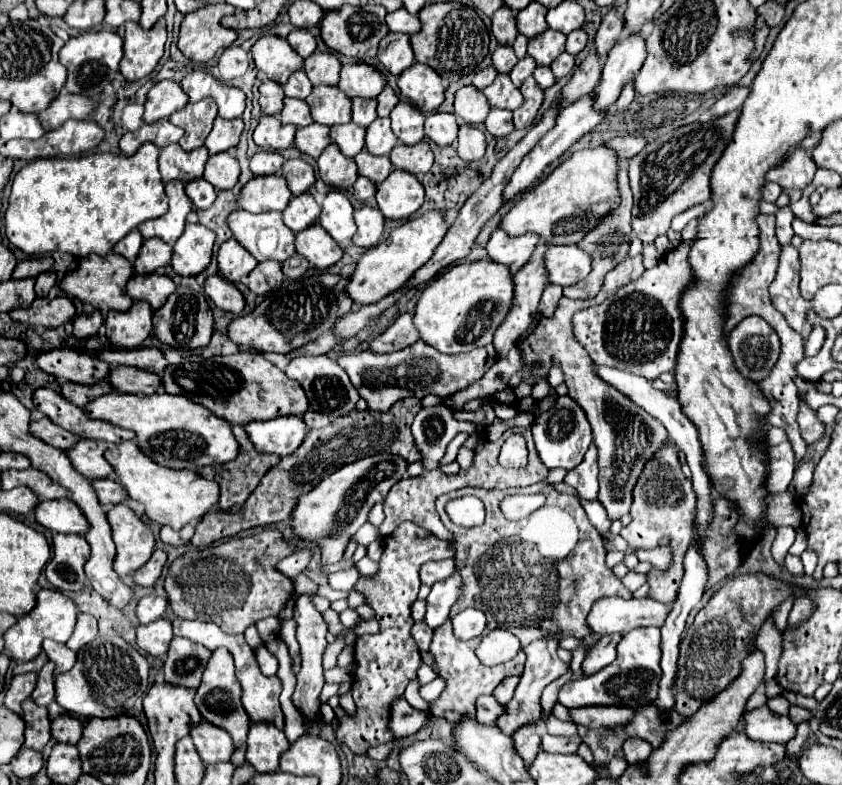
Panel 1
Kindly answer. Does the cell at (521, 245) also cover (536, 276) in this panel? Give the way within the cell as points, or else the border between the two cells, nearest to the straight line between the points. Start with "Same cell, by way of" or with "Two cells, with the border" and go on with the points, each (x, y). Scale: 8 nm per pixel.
Two cells, with the border (512, 275), (517, 274), (518, 270), (521, 270), (522, 266), (525, 266), (530, 261), (530, 256), (534, 253), (540, 240)

